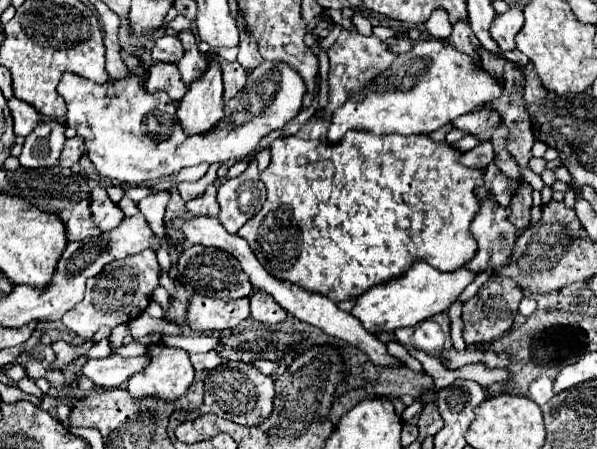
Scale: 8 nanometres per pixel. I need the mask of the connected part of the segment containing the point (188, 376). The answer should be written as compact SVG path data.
M160 339L156 343L148 345L146 357L148 357L148 365L140 373L134 373L128 381L128 391L134 399L146 397L146 395L160 395L162 399L176 399L188 391L188 387L194 379L194 367L184 349L166 347Z

